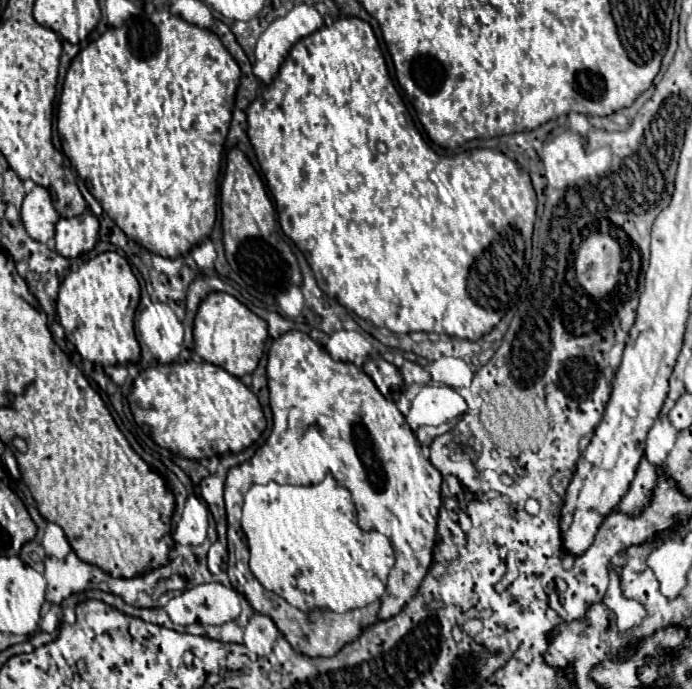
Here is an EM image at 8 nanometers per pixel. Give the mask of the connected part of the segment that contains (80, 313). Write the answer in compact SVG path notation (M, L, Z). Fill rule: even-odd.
M115 251L101 253L69 273L61 283L57 297L59 323L83 359L103 367L139 363L141 353L133 325L139 297L139 281L127 259Z

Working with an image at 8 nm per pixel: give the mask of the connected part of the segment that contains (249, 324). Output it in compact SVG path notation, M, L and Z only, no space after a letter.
M211 293L199 307L195 317L195 353L217 367L223 367L233 377L253 373L265 351L267 323L251 313L243 303L227 293Z

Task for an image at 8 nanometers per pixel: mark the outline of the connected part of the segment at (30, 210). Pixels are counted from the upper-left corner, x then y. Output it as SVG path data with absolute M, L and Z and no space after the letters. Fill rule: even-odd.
M33 187L25 195L23 207L21 207L21 221L29 233L39 243L49 241L55 235L55 223L59 221L57 211L53 209L51 197L45 187Z

